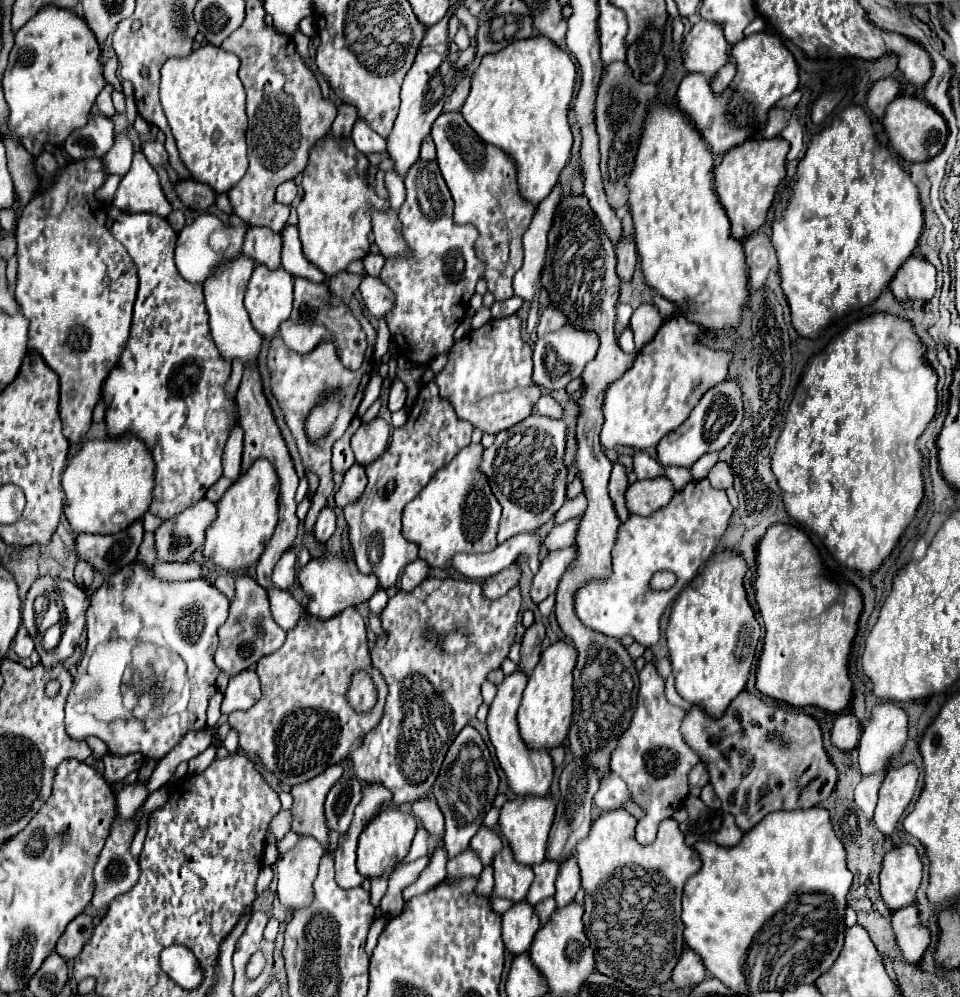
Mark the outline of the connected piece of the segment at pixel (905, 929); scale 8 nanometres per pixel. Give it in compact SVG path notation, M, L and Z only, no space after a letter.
M915 904L893 912L893 932L903 958L911 964L917 964L929 946L929 930L919 924L919 912Z

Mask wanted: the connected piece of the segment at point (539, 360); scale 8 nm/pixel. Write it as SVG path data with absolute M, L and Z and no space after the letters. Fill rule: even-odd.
M565 324L563 328L559 328L557 332L551 332L543 338L537 340L535 348L533 348L533 360L535 360L535 368L533 368L533 382L545 390L545 392L551 392L551 390L563 390L573 378L579 378L583 368L587 366L587 362L591 362L597 354L597 348L599 348L599 340L595 338L595 332L585 332L585 330L577 330L573 328L571 324ZM549 350L555 350L557 354L557 362L555 362L555 368L551 372L547 372L545 368L545 354Z

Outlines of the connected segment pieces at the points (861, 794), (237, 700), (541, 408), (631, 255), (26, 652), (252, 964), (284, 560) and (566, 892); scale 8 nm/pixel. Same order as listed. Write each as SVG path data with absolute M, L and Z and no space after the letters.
M877 772L873 776L863 778L855 788L855 802L863 810L867 820L873 818L873 810L875 810L875 804L877 804L877 792L879 792L883 778L885 778L885 772Z
M249 668L247 672L239 672L239 676L229 678L229 686L223 694L221 714L229 714L233 710L247 710L251 708L261 696L261 686L257 672Z
M543 394L543 396L535 402L533 412L535 412L535 414L545 414L545 416L551 416L551 418L563 418L561 406L559 406L549 394Z
M621 236L619 244L617 244L617 274L621 280L629 280L633 276L637 264L637 248L635 248L635 240L633 236L625 238Z
M23 624L19 626L19 632L17 632L17 636L15 636L13 650L15 650L17 656L21 656L21 658L29 658L31 652L35 650L35 644L33 644L33 640L31 640L31 636L29 636L29 632L27 632L27 628L25 628Z
M254 954L247 965L247 969L246 969L247 977L249 979L257 978L262 972L264 966L265 966L265 959L255 958L255 954Z
M303 544L291 546L287 552L283 552L283 556L279 558L279 562L275 564L275 572L273 572L273 582L279 590L289 590L293 580L295 580L295 564L297 564L297 556L303 550Z
M575 856L567 858L567 862L563 862L559 866L559 876L557 876L557 892L555 892L555 900L557 906L563 908L569 902L573 902L577 890L581 888L581 878L579 878L579 866Z

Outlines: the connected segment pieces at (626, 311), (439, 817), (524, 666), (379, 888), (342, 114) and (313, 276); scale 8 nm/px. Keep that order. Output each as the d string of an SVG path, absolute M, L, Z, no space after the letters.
M619 304L617 306L617 324L615 324L615 334L619 336L625 328L629 328L629 318L633 314L633 308L629 304Z
M421 798L413 804L413 816L421 822L421 826L431 834L431 836L441 836L445 832L445 820L443 812L439 810L437 802L433 798Z
M535 622L531 628L527 628L523 642L521 642L521 660L519 670L523 670L527 676L533 672L541 658L541 642L545 638L545 626Z
M387 876L371 880L371 900L375 906L379 906L379 900L385 896L385 892L387 892Z
M341 104L339 112L337 112L337 118L331 126L331 134L333 136L351 136L355 120L357 120L357 110L349 104Z
M285 226L281 236L283 236L283 268L293 276L301 276L313 282L323 282L325 280L323 272L303 256L297 226Z

